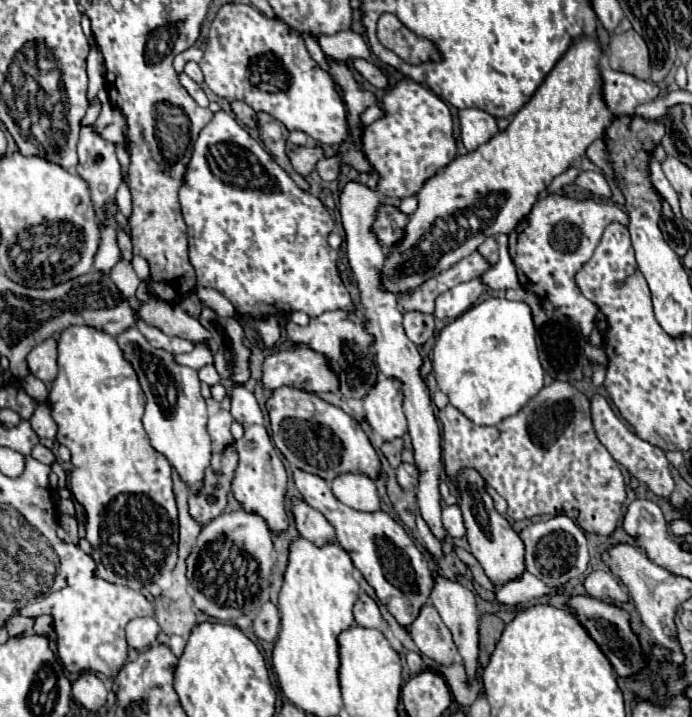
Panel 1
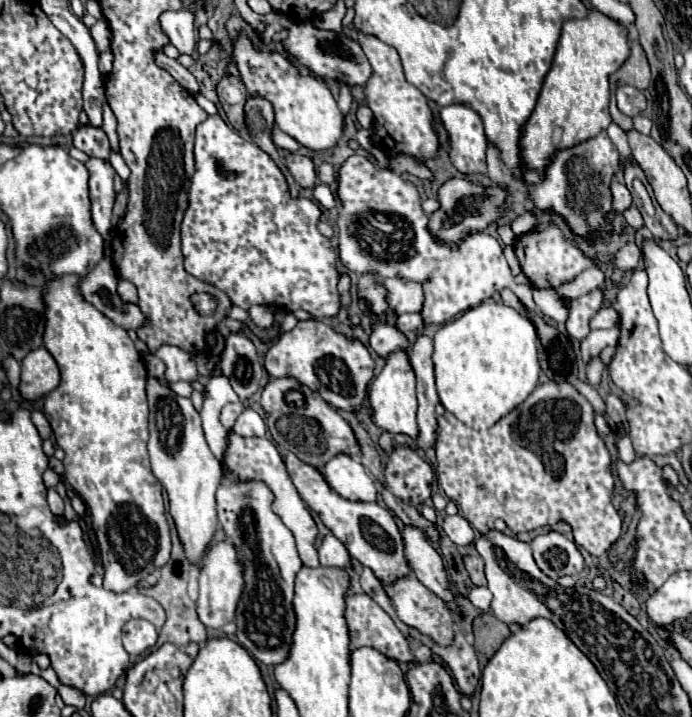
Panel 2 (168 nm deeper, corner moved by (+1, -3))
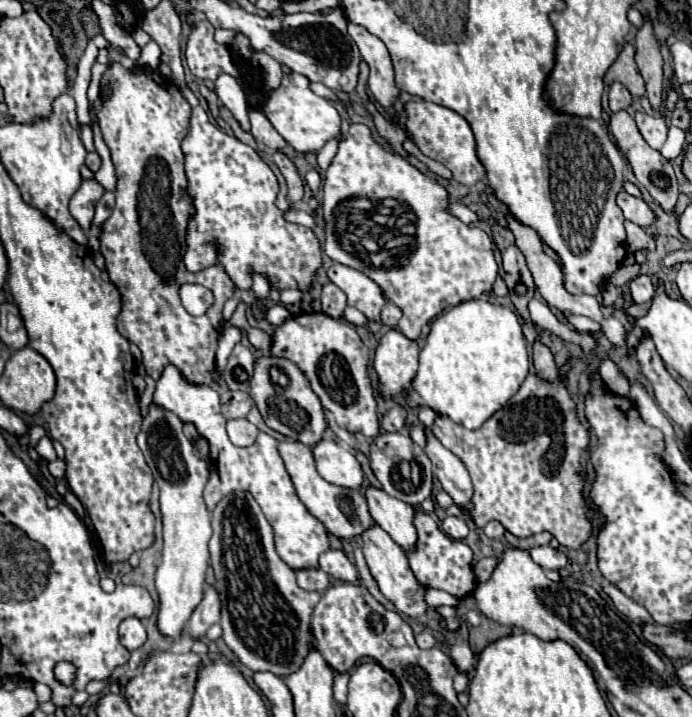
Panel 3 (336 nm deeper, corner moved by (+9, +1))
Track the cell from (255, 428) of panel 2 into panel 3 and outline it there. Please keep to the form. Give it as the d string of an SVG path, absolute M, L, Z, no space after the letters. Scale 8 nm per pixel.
M240 417L240 419L232 419L228 421L228 437L234 445L238 447L248 447L256 441L258 437L258 427L252 425L246 417Z

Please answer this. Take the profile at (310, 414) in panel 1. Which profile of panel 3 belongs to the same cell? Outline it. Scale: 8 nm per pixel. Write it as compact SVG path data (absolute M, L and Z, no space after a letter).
M268 355L256 359L254 375L250 379L250 395L264 423L270 429L282 433L290 441L300 441L306 447L318 445L322 433L328 427L322 413L322 403L316 397L316 393L310 389L310 381L292 361L282 357L268 357Z

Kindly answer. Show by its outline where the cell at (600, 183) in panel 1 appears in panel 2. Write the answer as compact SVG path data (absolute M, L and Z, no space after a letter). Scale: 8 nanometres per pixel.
M614 181L612 183L612 193L614 193L614 209L618 213L624 213L626 209L630 209L630 205L632 205L632 193L628 191L628 187L624 183Z

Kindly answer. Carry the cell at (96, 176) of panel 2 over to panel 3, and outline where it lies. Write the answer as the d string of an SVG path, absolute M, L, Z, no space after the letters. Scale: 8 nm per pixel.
M94 177L92 179L84 179L82 185L78 187L78 191L72 195L72 199L70 199L70 213L80 223L80 227L84 231L88 231L90 221L94 217L96 199L100 199L102 195L104 195L104 187Z

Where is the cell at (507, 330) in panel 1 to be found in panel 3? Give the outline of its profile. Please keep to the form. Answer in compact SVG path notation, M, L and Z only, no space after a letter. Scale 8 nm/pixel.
M484 293L478 299L464 301L454 309L442 313L432 325L420 351L420 367L412 381L412 395L408 405L428 405L440 415L448 415L452 421L462 423L466 429L478 429L492 413L502 409L508 399L518 391L530 369L527 342L522 335L518 317L502 305L490 303Z

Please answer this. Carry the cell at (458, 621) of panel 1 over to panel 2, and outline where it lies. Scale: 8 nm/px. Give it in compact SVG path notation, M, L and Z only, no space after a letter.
M404 525L400 529L400 535L404 539L404 557L408 565L412 567L412 573L438 597L446 601L448 609L456 609L454 597L448 589L448 575L444 569L444 563L436 549L430 545L426 535L414 527L414 525Z

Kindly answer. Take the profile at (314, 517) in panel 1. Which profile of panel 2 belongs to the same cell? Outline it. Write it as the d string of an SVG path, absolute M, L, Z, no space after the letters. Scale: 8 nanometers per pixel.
M334 535L324 537L318 553L320 553L320 563L324 567L340 567L340 569L352 567L352 559L350 559L348 549Z

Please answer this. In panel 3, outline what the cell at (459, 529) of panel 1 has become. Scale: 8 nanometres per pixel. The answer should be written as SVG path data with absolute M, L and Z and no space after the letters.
M446 517L446 519L442 519L442 531L448 537L452 537L452 539L462 541L462 539L466 539L466 535L468 535L470 529L468 529L468 525L466 525L464 519L460 519L460 517Z

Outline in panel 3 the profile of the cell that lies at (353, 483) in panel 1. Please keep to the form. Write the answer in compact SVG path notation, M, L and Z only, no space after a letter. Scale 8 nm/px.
M322 439L314 449L314 459L316 459L316 467L318 473L332 485L340 485L340 487L348 487L354 491L362 489L364 483L364 473L360 463L356 461L356 457L342 449L336 441L332 439Z

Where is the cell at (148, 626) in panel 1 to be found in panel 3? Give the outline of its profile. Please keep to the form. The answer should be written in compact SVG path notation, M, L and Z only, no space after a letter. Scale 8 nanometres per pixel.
M128 617L122 621L120 625L120 643L128 649L134 651L138 647L142 647L146 641L146 627L140 619L136 617Z

